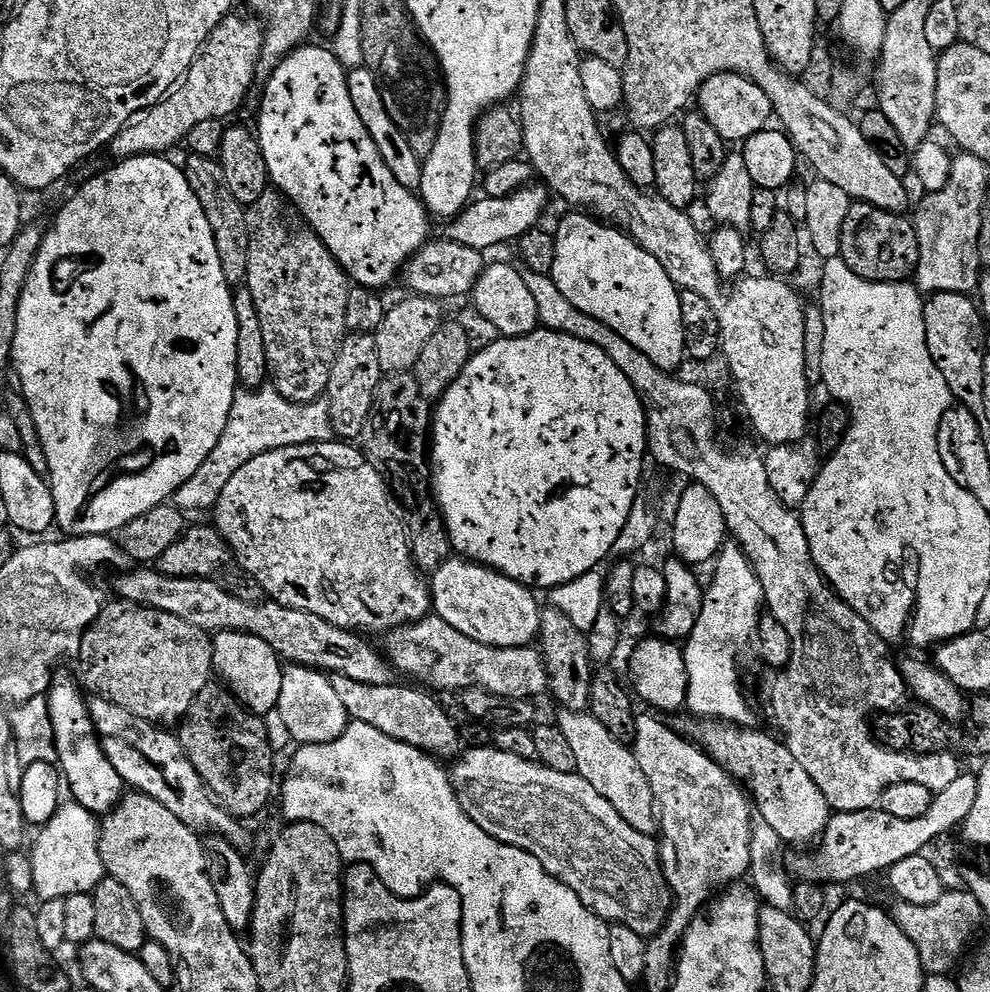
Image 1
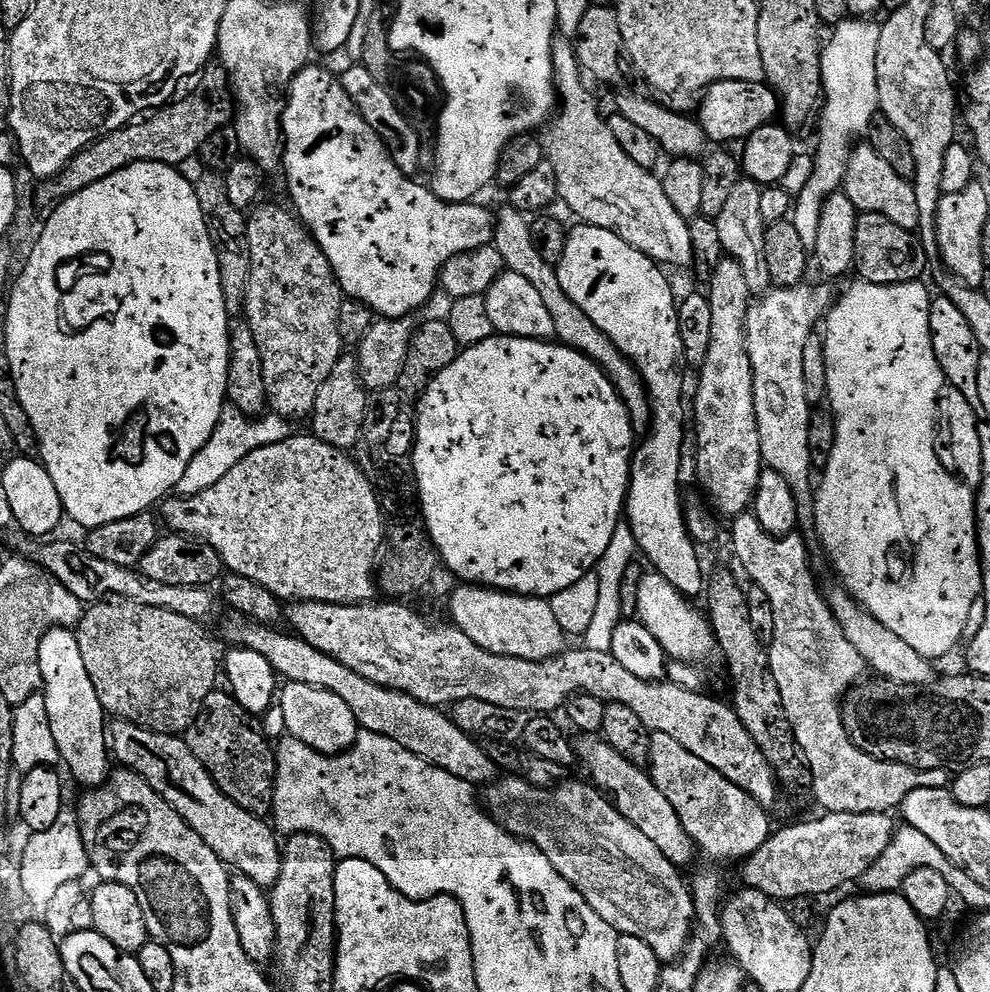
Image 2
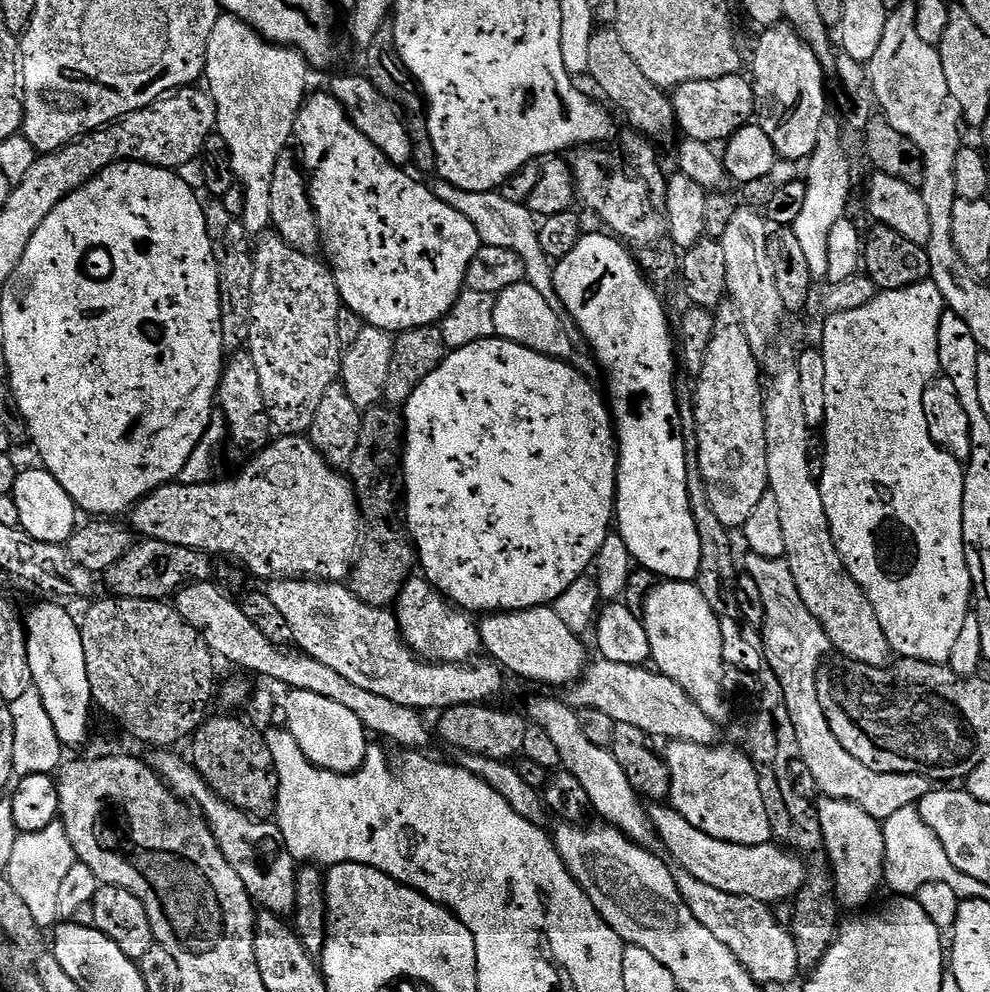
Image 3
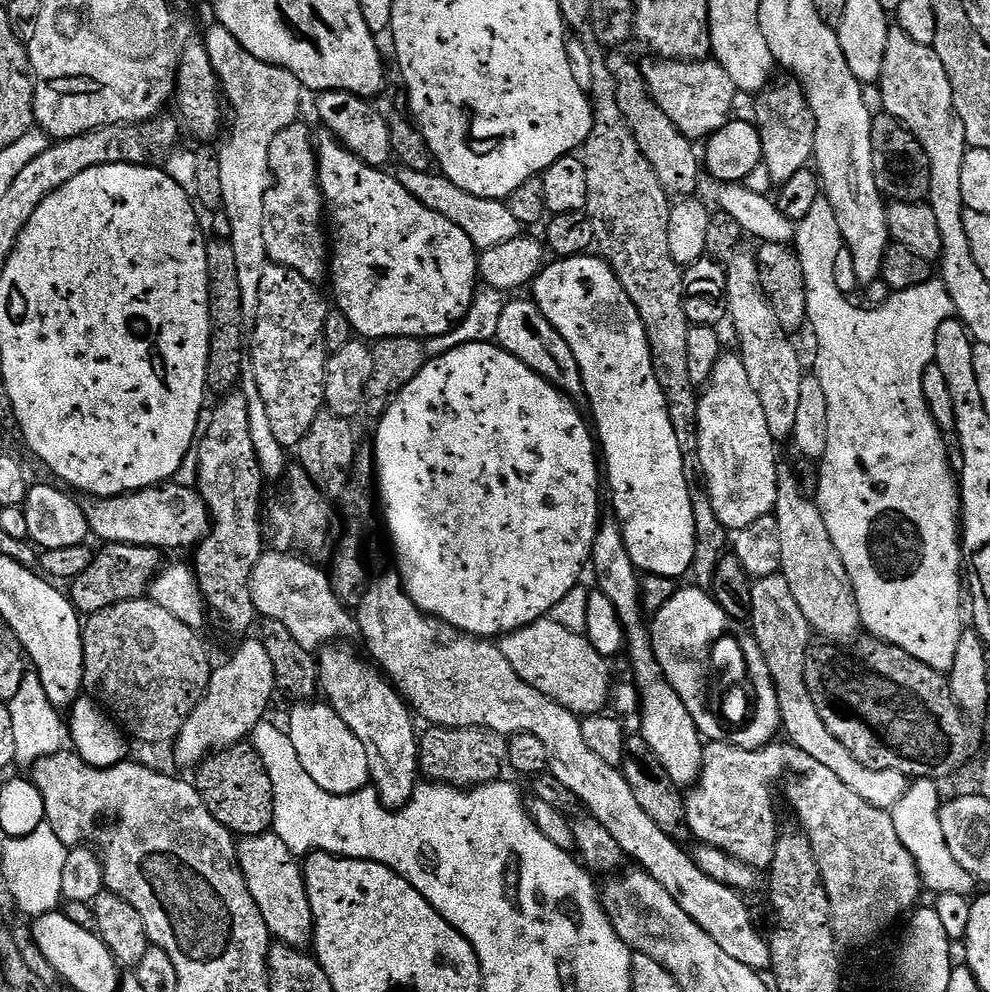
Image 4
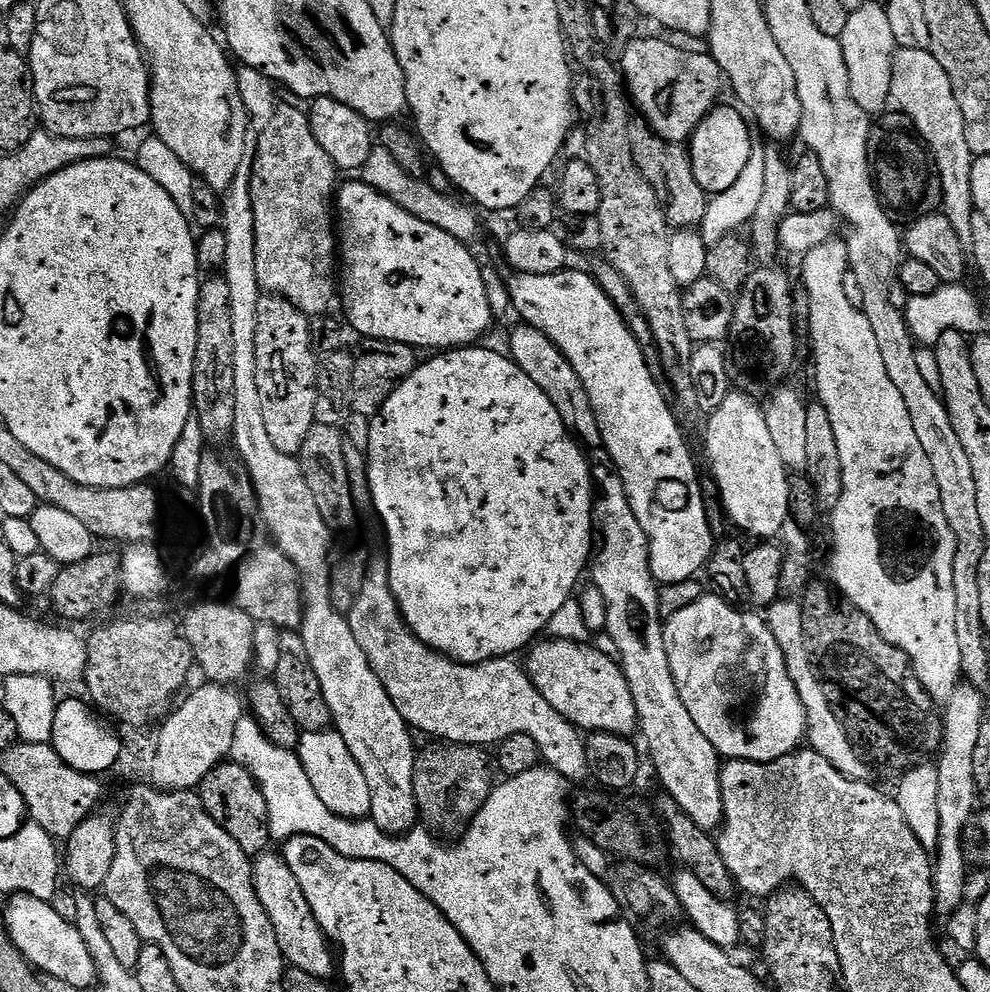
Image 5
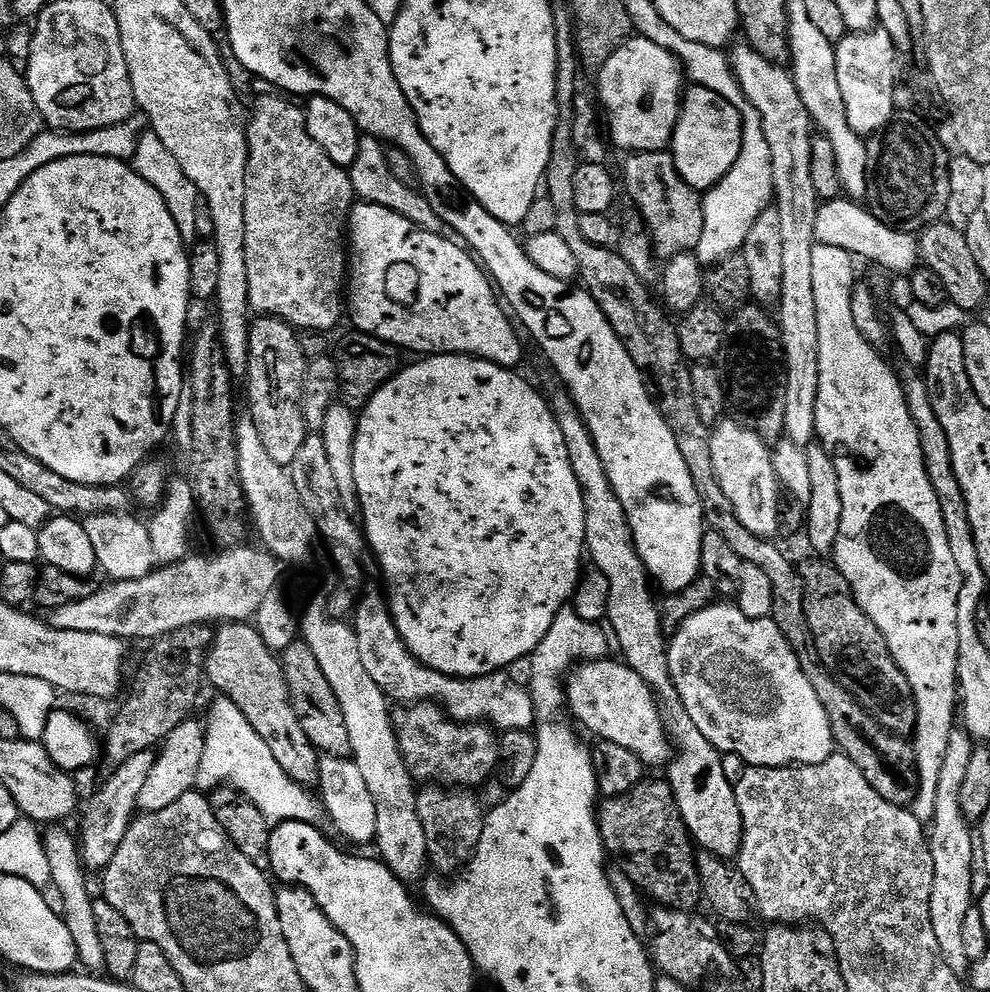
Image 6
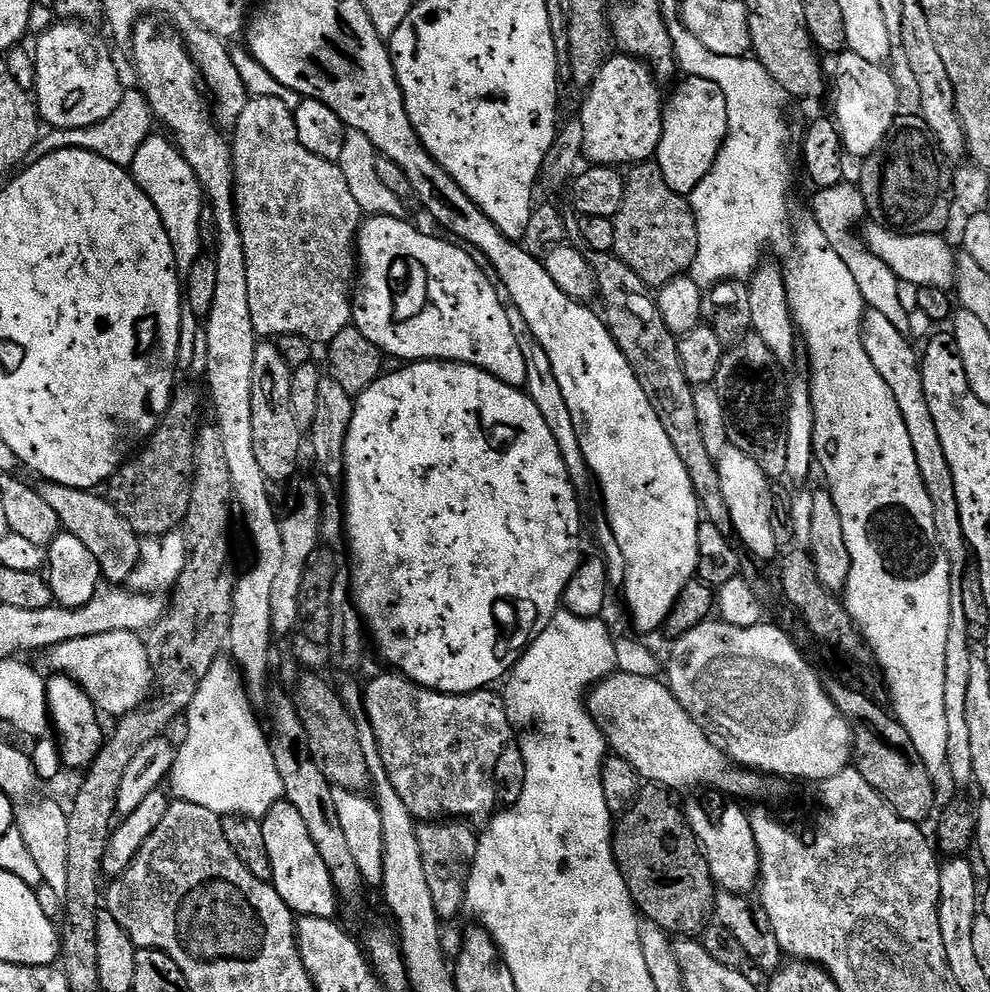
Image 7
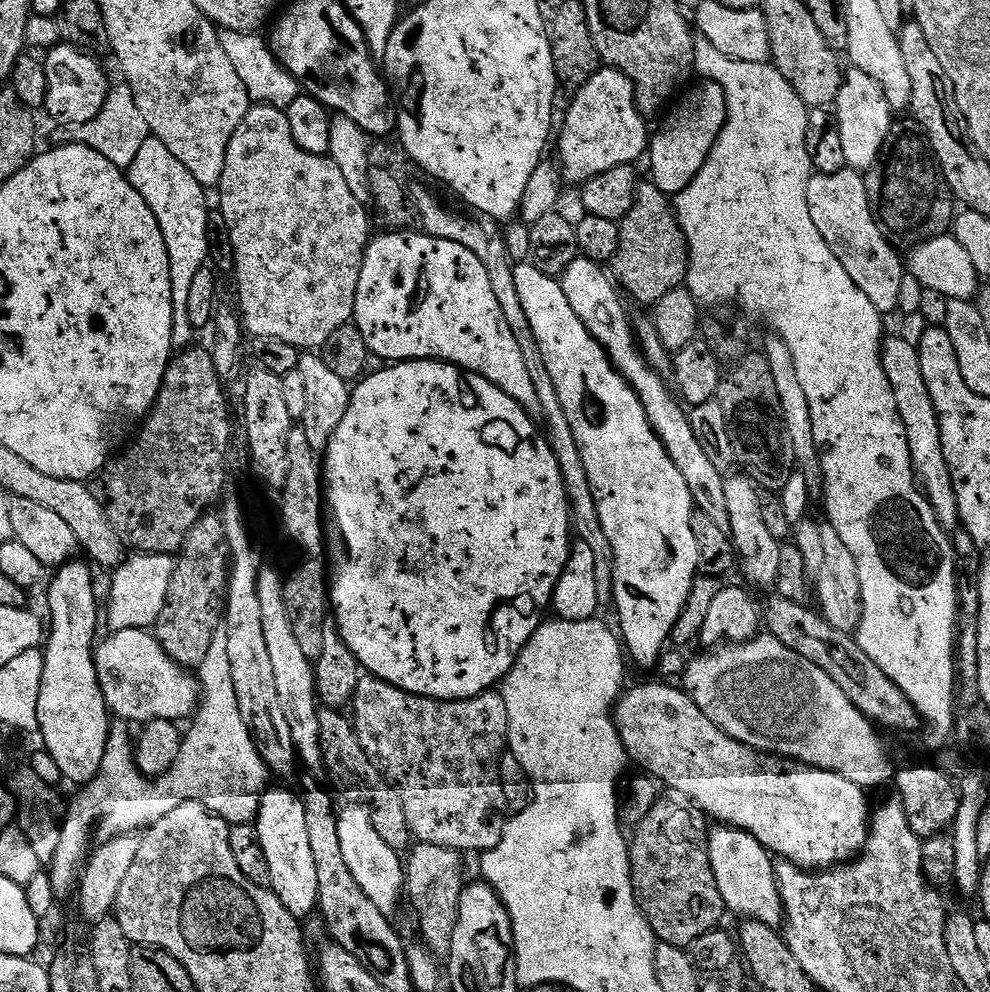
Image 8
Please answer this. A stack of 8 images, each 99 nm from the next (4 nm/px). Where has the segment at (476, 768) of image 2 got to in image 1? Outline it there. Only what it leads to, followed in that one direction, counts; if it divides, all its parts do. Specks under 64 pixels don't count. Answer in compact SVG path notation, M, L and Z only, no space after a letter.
M332 674L330 682L352 720L365 722L390 738L406 742L407 745L422 749L442 760L455 759L461 753L464 743L460 739L459 727L433 697L433 693L419 687L400 686L401 683L398 682L382 686L362 684L340 674Z

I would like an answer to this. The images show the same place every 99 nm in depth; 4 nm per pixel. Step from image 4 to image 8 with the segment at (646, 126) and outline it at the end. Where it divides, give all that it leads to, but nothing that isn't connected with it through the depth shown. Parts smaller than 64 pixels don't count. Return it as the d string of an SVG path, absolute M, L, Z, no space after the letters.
M651 182L636 189L630 214L619 221L618 250L610 262L615 283L629 292L640 304L655 306L670 290L681 287L688 279L688 243L676 217L673 201Z

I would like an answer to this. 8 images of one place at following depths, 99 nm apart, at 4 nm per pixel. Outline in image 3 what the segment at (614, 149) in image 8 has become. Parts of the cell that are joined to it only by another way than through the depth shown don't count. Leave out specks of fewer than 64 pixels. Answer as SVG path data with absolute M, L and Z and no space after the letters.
M743 75L686 82L671 93L672 105L676 111L676 123L679 131L687 139L697 140L703 144L715 145L716 140L727 142L728 139L744 128L753 119L756 111L756 95L752 89L751 79Z

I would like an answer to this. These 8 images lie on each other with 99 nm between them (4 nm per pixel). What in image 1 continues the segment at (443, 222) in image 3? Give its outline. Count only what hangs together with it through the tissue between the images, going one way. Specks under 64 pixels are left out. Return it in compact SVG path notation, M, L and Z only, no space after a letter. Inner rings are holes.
M301 46L291 52L285 60L281 60L278 67L273 68L267 77L268 85L264 88L264 98L260 102L260 128L258 127L258 139L262 146L262 154L266 158L266 166L268 167L269 181L279 191L283 192L292 205L298 208L304 220L318 234L318 238L330 250L330 254L334 259L344 267L348 274L349 281L355 282L362 288L375 288L384 290L384 287L395 278L401 275L402 269L407 265L408 261L429 243L428 236L428 220L430 221L430 213L424 207L424 201L413 189L402 186L398 182L398 178L394 178L394 174L390 174L390 170L386 166L386 162L382 158L382 154L378 150L378 146L374 146L374 138L370 138L370 134L366 130L366 126L362 122L362 118L358 118L358 110L354 110L354 102L350 102L350 90L348 89L348 72L345 67L340 64L338 57L331 47L327 48L308 48L309 46ZM529 186L506 198L480 198L480 201L477 199L469 203L468 207L447 225L447 239L481 250L489 250L488 248L494 247L495 244L508 244L511 240L512 243L519 241L528 229L537 227L543 221L540 219L548 208L549 189L544 186L536 187Z

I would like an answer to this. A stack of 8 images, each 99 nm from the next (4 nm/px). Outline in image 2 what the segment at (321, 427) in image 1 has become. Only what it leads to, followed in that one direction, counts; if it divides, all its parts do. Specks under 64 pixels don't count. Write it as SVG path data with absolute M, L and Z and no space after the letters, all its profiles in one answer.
M225 406L214 434L210 434L210 442L206 442L206 446L202 446L202 450L194 454L190 466L186 466L186 474L182 474L182 482L178 482L175 495L193 496L202 494L202 490L210 490L210 486L222 482L222 478L226 478L226 474L230 474L230 470L234 470L234 466L238 466L238 462L242 462L242 458L246 458L254 450L270 446L274 442L282 442L293 435L293 425L283 416L265 414L257 418L247 416L237 408Z

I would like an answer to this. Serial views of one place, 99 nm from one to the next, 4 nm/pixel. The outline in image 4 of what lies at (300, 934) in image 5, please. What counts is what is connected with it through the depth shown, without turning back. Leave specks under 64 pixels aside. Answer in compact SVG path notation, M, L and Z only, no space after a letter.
M270 831L263 832L261 836L243 837L236 845L236 860L240 863L246 886L266 922L269 933L281 944L307 949L314 925L312 907L304 885L304 870L297 853L289 850L286 842L282 842L282 838L278 838L275 831Z

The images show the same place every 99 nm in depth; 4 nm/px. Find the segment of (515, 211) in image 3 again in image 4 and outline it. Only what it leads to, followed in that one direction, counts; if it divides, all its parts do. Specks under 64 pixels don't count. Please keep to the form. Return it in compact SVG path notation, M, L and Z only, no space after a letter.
M403 166L397 169L394 172L396 180L402 182L402 186L406 186L406 190L410 190L410 194L414 194L414 198L418 198L422 206L426 206L426 210L434 210L442 214L442 218L450 218L454 226L466 230L466 238L470 238L476 249L493 248L504 240L513 240L522 234L522 225L518 222L518 218L514 218L514 214L510 214L505 201L466 194L462 186L454 186L454 182L450 182L444 175L437 174L435 171L410 170Z

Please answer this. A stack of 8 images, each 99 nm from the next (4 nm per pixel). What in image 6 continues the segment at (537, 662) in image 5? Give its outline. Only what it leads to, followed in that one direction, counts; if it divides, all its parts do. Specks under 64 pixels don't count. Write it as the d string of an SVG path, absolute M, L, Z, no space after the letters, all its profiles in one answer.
M592 658L567 673L567 711L572 711L571 719L581 729L589 728L597 741L614 742L614 746L630 750L630 754L637 756L646 766L667 765L674 755L674 744L668 735L657 697L632 668L616 660Z

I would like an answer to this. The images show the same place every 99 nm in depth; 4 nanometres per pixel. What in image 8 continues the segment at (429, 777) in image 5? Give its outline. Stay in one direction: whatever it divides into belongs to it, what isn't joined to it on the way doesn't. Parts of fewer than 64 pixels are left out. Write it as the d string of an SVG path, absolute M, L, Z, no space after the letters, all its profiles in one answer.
M417 843L406 856L406 896L407 899L412 899L412 908L420 923L419 939L437 958L448 957L450 942L454 942L454 926L458 926L458 906L466 883L464 860L461 853L446 846L422 843Z

